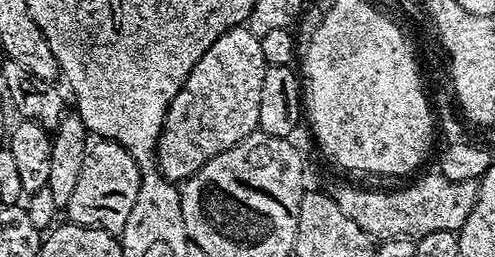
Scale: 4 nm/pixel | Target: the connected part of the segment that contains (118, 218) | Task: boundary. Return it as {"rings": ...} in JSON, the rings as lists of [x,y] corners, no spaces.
{"rings":[[[101,136],[92,146],[87,146],[86,175],[82,179],[79,212],[89,221],[97,223],[127,223],[132,218],[134,207],[138,203],[140,186],[140,154],[135,153],[126,143],[113,137]]]}

